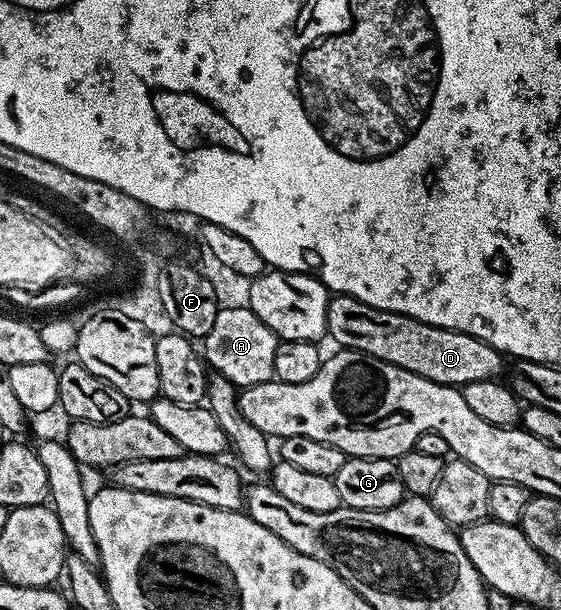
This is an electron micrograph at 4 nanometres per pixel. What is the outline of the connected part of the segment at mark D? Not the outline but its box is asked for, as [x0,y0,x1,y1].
[326,294,504,389]

